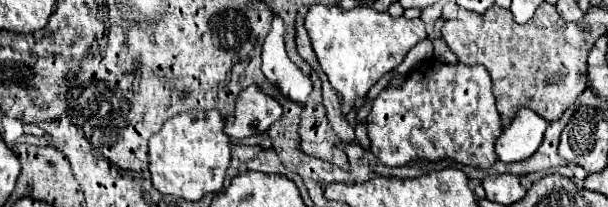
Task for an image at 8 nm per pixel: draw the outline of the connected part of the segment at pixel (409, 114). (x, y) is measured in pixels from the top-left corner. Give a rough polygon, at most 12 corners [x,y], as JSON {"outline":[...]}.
{"outline":[[412,71],[374,99],[384,165],[450,157],[486,169],[502,133],[490,75]]}

